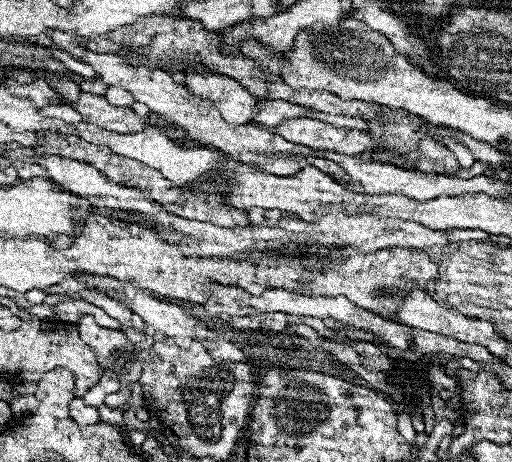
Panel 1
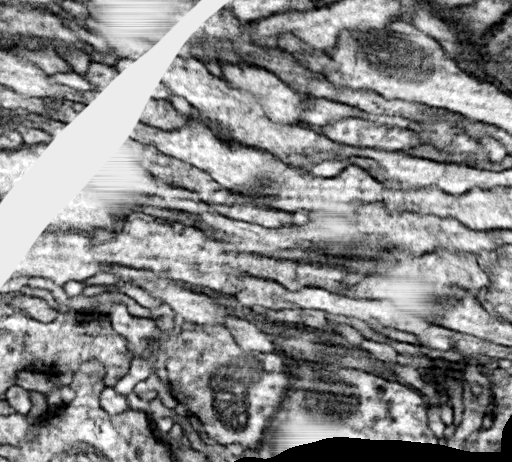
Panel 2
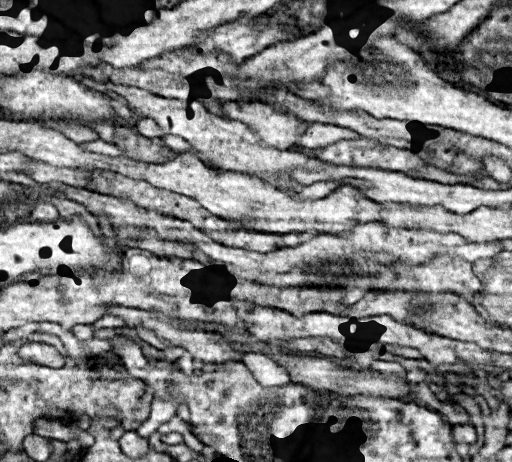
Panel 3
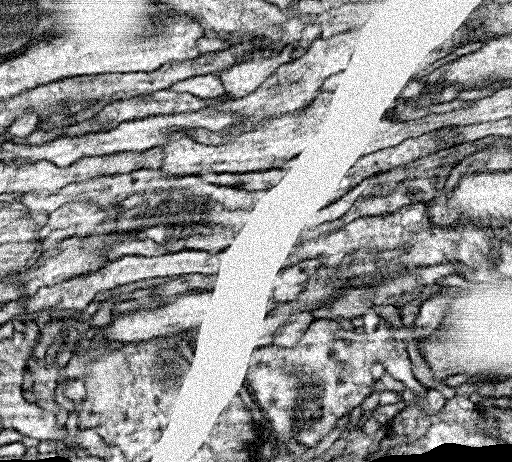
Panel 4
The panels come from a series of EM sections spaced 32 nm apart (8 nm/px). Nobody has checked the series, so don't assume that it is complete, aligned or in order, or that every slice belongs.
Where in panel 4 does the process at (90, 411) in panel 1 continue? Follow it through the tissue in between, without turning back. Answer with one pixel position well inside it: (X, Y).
(432, 402)

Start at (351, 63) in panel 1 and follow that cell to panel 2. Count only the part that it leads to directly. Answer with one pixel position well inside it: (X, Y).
(401, 65)

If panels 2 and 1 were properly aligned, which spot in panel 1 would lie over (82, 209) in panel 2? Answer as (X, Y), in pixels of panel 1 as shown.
(39, 213)

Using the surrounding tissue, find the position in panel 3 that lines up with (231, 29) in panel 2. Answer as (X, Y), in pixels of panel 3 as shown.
(229, 68)

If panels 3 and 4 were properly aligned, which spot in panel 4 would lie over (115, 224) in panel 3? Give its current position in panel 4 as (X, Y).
(432, 177)

